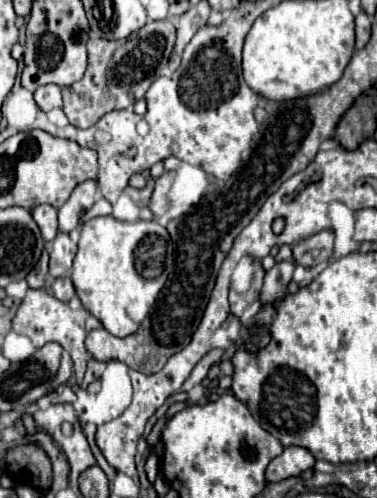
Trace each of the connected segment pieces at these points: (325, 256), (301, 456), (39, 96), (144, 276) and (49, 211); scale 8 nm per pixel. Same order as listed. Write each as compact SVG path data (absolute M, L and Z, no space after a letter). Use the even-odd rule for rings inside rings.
M323 230L311 238L303 238L293 246L293 260L303 266L327 264L333 256L333 230Z
M301 446L285 448L277 458L273 458L267 466L267 482L281 482L291 476L299 476L305 470L313 468L315 456Z
M45 84L45 86L39 86L35 90L35 102L41 110L49 112L53 108L61 108L63 102L61 102L61 88L55 86L55 84Z
M97 216L81 226L71 280L83 308L97 316L113 336L125 338L131 336L149 314L171 270L173 246L161 224L155 220L123 222L113 216Z
M41 204L41 206L35 206L35 210L31 210L31 214L33 214L43 238L47 242L51 242L57 236L57 208Z

